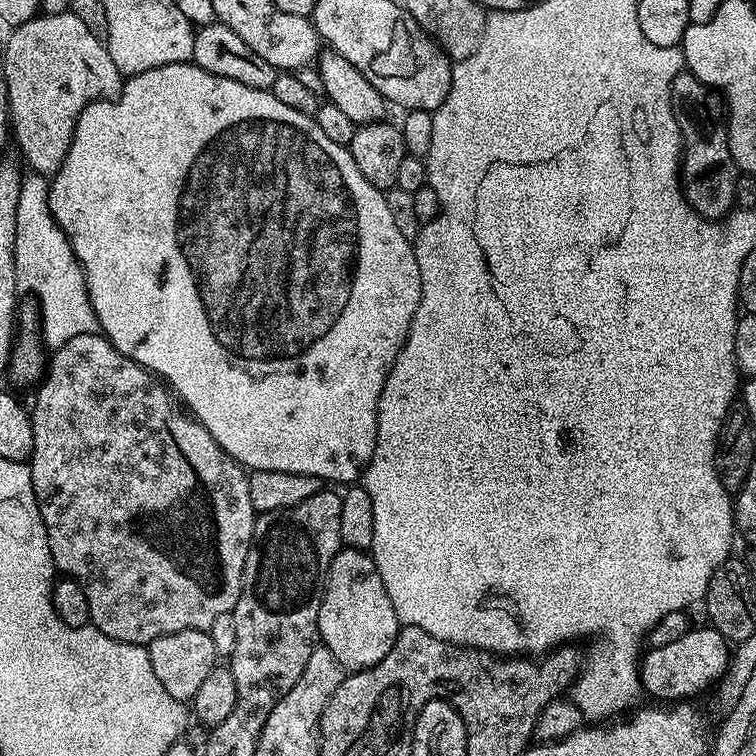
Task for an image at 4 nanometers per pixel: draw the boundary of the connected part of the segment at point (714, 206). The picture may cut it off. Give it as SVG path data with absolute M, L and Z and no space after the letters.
M690 71L680 72L672 83L672 109L680 127L682 187L688 205L706 220L720 222L736 204L738 169L728 145L726 101L719 92Z

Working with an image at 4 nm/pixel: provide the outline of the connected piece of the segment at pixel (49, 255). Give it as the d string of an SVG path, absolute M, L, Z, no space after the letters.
M28 174L24 177L22 194L18 194L18 238L14 238L14 266L21 285L37 296L43 343L55 350L70 342L70 338L78 338L78 334L96 332L98 325L88 297L84 270L67 234L61 230L50 210L49 187L47 176Z

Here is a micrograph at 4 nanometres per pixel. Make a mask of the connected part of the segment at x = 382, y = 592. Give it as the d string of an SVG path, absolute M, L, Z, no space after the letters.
M341 547L328 568L328 581L324 583L324 597L318 610L318 640L323 647L338 658L341 668L349 673L361 672L373 668L386 654L390 654L390 646L394 646L396 635L402 625L394 614L394 606L390 603L390 594L386 594L386 586L382 586L382 578L378 574L378 566L367 551L359 548Z

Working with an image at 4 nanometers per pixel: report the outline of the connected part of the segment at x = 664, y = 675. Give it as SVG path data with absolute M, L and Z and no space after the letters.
M711 626L689 627L682 638L657 648L649 647L639 661L640 686L656 702L684 702L713 687L728 670L730 644Z

